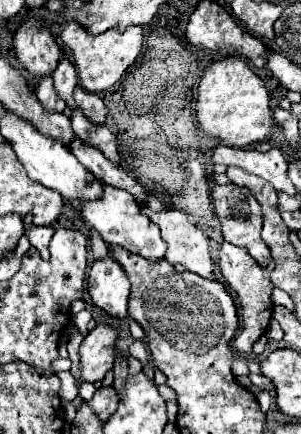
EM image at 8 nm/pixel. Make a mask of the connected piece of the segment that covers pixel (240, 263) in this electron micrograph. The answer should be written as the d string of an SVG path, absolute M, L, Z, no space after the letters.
M222 243L218 265L220 265L220 273L224 275L228 287L238 295L240 307L242 307L242 331L236 335L234 347L238 351L252 353L252 345L266 333L266 327L272 318L271 295L274 285L271 282L270 273L274 269L275 263L272 261L268 267L262 268L248 255L246 249L230 245L230 243Z

